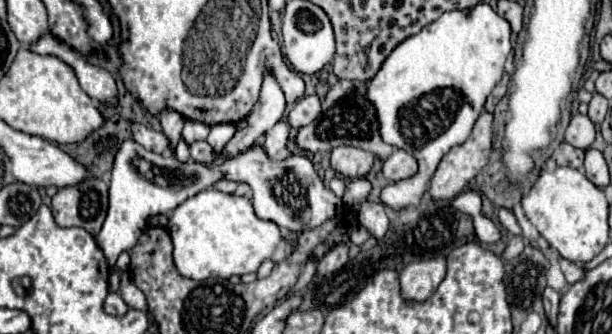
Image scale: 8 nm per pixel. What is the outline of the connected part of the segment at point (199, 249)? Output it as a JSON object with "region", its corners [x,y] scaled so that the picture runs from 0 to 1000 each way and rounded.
{"region":[[[353,563],[330,569],[317,593],[297,605],[275,665],[284,725],[284,784],[297,826],[310,838],[376,832],[418,814],[438,778],[461,719],[458,683],[415,641],[412,605],[399,587],[366,581]]]}

